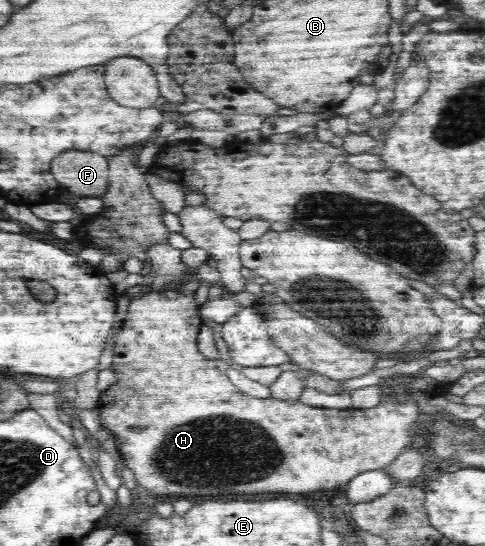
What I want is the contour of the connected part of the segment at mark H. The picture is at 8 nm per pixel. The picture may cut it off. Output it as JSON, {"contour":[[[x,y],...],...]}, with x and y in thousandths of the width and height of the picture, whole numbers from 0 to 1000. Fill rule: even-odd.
{"contour":[[[342,531],[338,535],[299,537],[291,546],[270,549],[262,582],[249,597],[249,604],[235,612],[233,637],[233,679],[241,683],[241,696],[225,714],[210,720],[202,736],[202,756],[212,784],[221,784],[237,800],[239,815],[252,833],[256,850],[270,859],[287,894],[293,894],[303,910],[320,908],[326,914],[373,914],[373,912],[439,912],[439,916],[472,916],[501,905],[629,905],[658,897],[678,897],[695,892],[707,883],[720,883],[738,868],[792,859],[804,852],[835,821],[843,821],[849,802],[870,791],[868,777],[874,760],[864,753],[856,734],[810,740],[790,736],[765,749],[662,749],[656,745],[631,744],[625,736],[592,738],[584,733],[553,727],[530,729],[491,714],[470,692],[470,679],[480,667],[460,658],[429,658],[414,648],[406,634],[410,604],[421,597],[412,570],[402,555],[402,535],[379,538],[369,531]]]}

